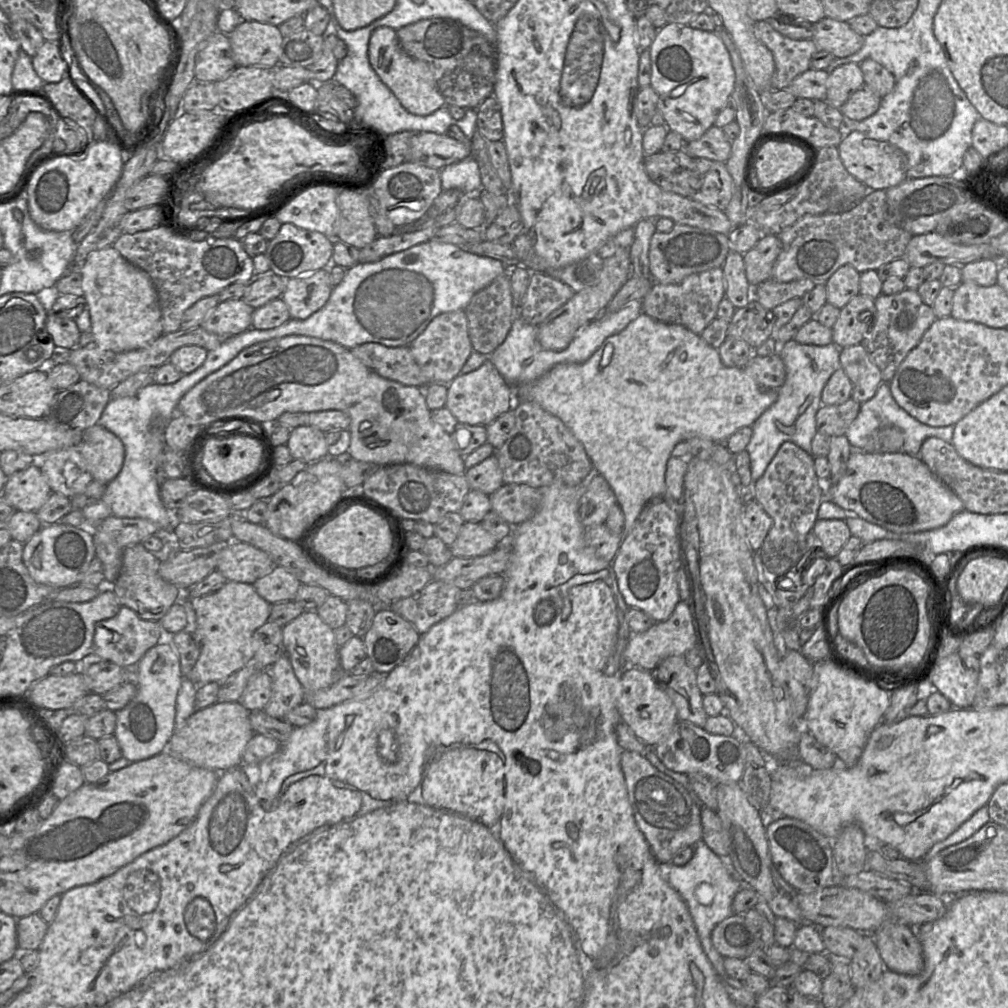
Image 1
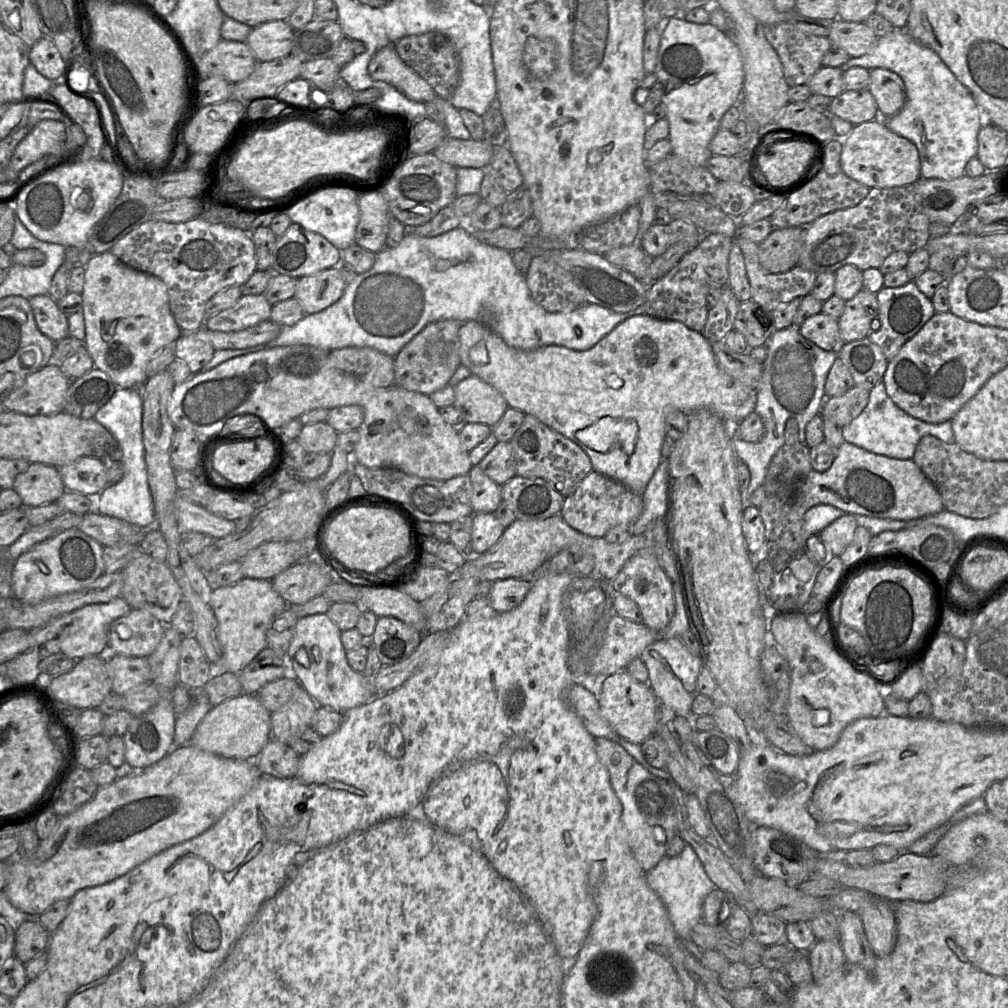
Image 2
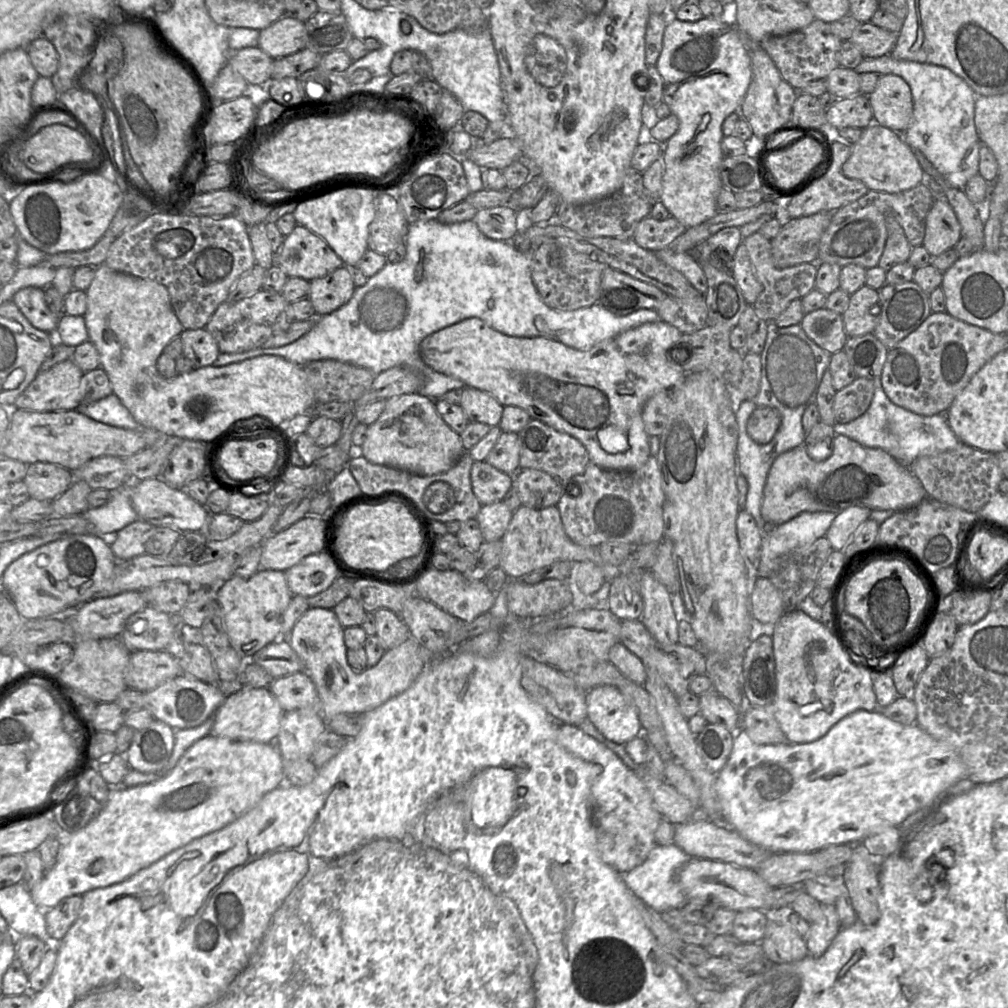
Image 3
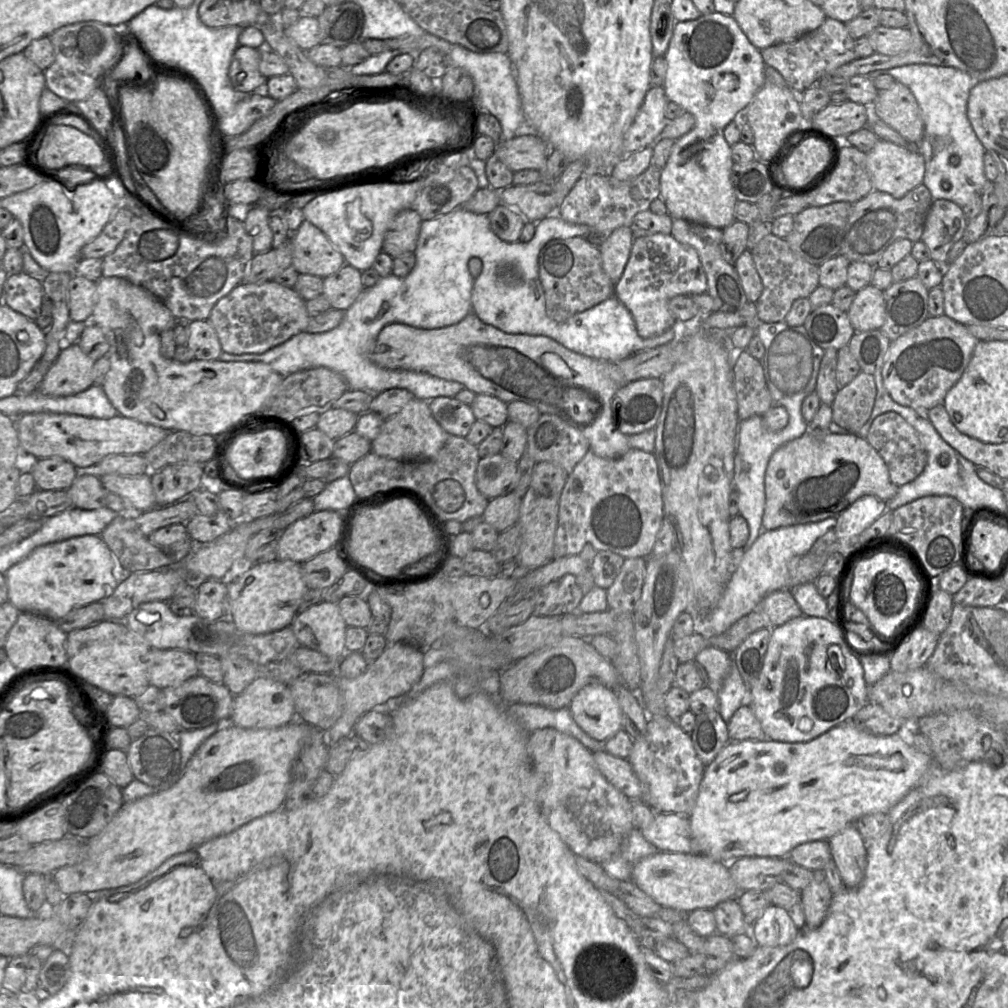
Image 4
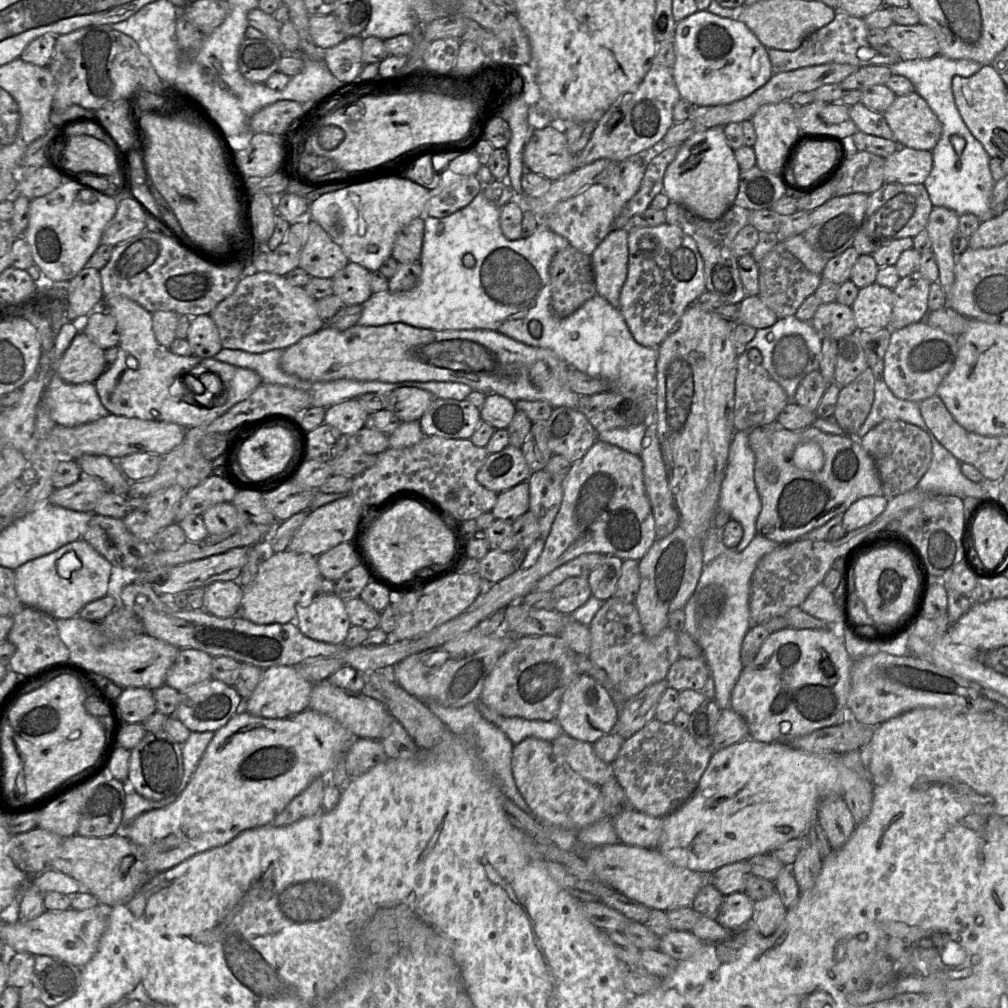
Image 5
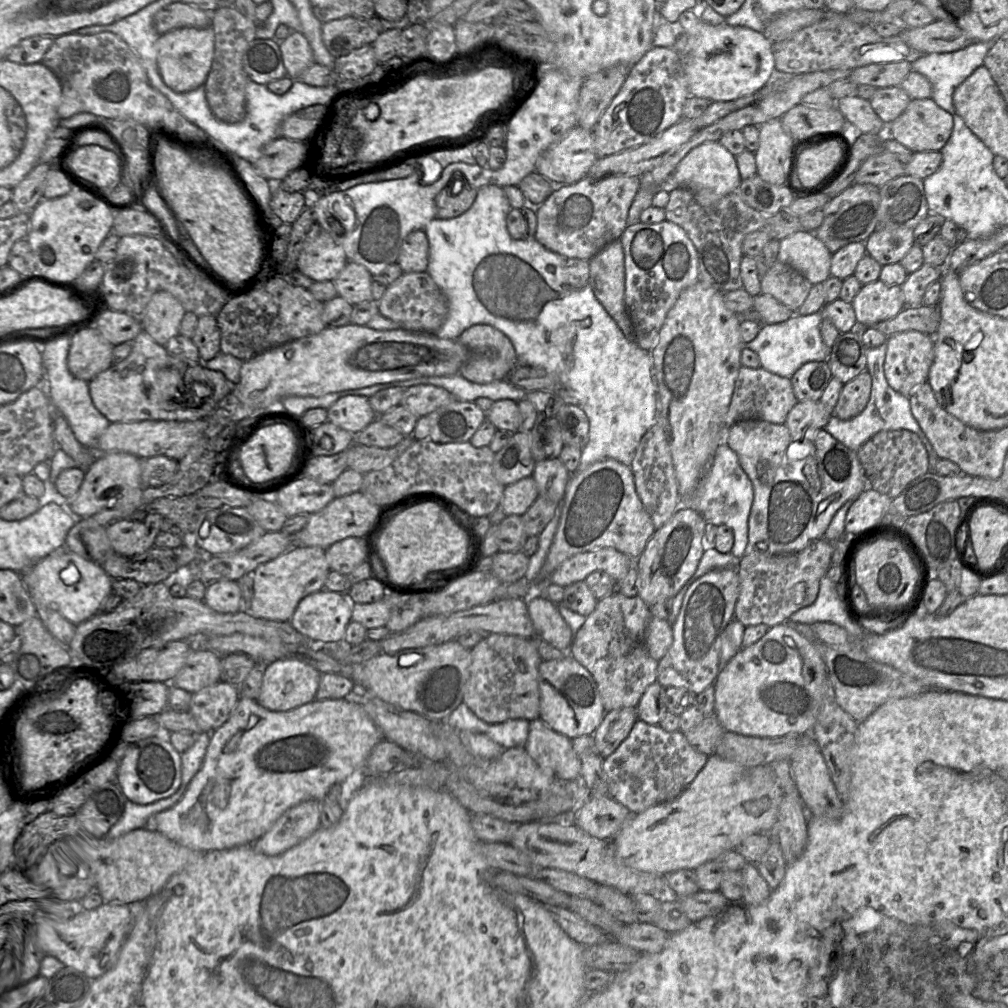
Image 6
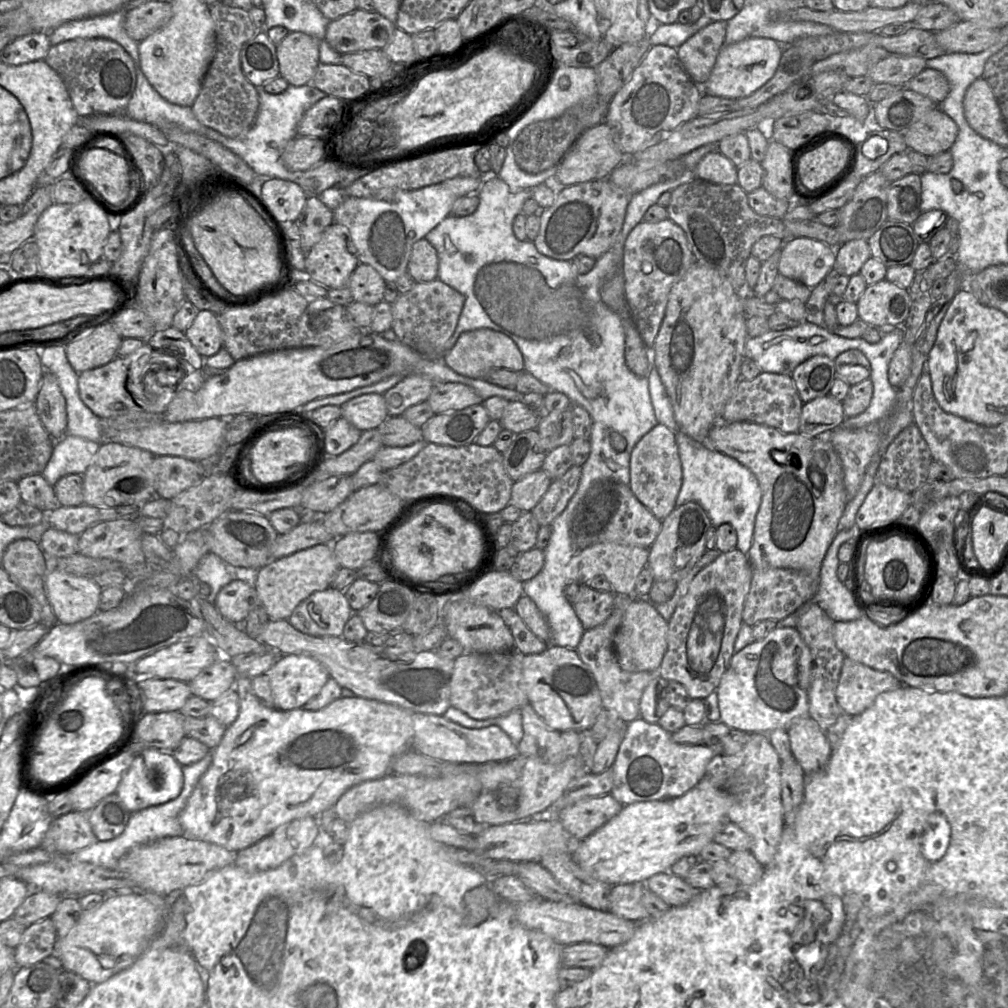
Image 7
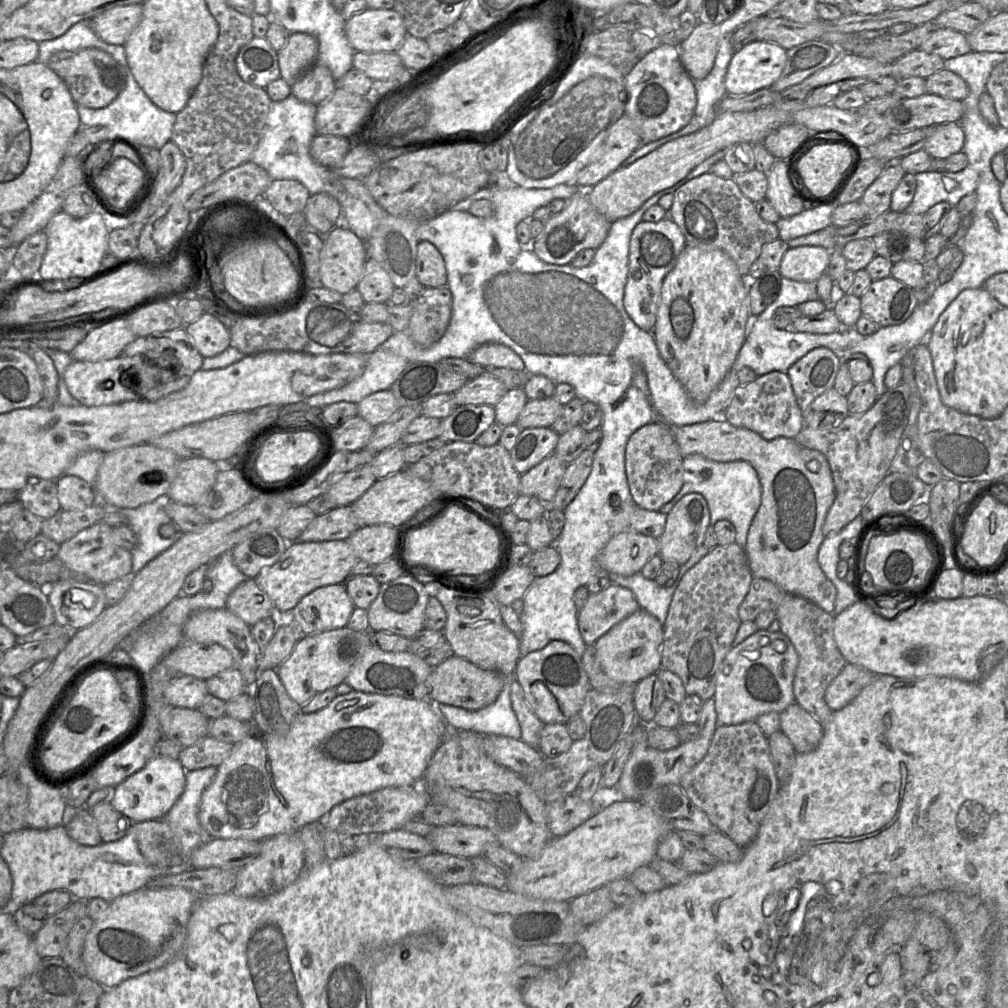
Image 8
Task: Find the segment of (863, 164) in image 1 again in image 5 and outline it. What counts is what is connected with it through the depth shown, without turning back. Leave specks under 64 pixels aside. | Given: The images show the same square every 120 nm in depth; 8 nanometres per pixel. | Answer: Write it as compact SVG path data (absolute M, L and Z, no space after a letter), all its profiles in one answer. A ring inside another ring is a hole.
M900 146L885 158L884 182L923 184L933 167L931 151Z

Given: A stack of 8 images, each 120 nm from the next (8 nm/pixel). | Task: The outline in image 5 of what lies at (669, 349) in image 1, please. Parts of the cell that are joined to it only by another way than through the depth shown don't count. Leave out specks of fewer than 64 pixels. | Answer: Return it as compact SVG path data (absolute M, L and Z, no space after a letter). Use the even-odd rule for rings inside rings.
M390 323L382 326L354 325L338 330L325 325L283 350L281 369L291 375L312 382L334 380L380 381L388 383L404 381L457 382L470 386L484 394L498 394L510 400L545 401L554 408L578 408L580 394L567 384L569 365L555 352L518 342L497 331L475 330L432 330L410 326L405 323Z

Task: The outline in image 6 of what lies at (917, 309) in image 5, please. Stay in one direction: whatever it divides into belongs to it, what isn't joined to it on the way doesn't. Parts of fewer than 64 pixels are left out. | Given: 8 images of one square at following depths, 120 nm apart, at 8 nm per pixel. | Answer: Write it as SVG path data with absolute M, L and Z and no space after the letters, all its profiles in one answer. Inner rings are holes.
M924 264L920 269L909 274L901 285L905 298L905 308L918 308L923 306L923 298L929 285L938 281L942 276L940 267Z

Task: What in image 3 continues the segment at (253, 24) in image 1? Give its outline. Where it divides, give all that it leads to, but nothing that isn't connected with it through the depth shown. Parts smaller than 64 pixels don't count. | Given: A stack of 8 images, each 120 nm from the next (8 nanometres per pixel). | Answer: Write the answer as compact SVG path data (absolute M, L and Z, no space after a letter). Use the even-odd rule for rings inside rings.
M284 15L260 31L258 47L273 59L292 55L306 47L304 22L293 15Z

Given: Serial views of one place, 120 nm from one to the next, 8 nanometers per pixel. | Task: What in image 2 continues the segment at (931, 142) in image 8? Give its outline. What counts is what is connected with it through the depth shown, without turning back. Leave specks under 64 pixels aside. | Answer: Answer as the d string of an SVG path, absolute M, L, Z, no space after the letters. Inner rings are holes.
M883 68L869 70L870 85L868 87L880 115L885 118L896 115L906 102L906 88L903 80L896 73Z

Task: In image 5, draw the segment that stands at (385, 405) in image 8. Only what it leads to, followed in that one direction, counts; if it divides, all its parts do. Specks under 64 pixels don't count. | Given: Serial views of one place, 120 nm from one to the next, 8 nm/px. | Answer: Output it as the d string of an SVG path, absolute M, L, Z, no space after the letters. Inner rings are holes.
M357 399L342 401L326 408L324 423L351 436L365 427L369 411Z

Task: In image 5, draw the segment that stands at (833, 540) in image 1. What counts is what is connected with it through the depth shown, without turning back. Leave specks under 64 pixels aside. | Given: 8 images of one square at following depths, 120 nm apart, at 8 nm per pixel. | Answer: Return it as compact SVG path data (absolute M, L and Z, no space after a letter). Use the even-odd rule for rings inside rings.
M884 494L863 497L844 512L841 525L846 533L874 521L886 508L888 498Z

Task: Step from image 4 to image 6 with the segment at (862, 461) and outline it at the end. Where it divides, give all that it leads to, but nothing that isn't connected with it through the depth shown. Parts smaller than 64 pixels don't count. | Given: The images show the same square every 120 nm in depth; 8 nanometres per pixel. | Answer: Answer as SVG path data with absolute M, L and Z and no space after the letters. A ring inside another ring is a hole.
M746 420L739 421L732 425L728 429L726 444L737 454L739 463L747 474L753 484L754 489L754 500L748 519L748 545L746 547L746 554L751 552L761 552L770 554L789 554L799 552L805 549L813 541L823 538L824 534L833 519L836 512L845 504L849 499L856 499L868 486L867 478L864 473L864 469L858 459L857 452L848 449L846 446L841 444L838 440L832 437L824 429L820 429L815 433L805 432L805 434L798 440L793 440L790 435L788 428L783 424L773 424L762 420ZM815 459L818 465L818 471L820 475L821 487L819 490L812 488L804 474L804 465L807 461Z

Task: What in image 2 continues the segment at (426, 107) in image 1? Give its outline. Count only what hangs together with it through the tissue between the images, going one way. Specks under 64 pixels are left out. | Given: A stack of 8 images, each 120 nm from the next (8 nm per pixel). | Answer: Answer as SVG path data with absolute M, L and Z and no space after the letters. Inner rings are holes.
M394 44L375 53L368 64L368 73L372 79L392 85L416 102L429 102L438 96L426 80L402 61Z

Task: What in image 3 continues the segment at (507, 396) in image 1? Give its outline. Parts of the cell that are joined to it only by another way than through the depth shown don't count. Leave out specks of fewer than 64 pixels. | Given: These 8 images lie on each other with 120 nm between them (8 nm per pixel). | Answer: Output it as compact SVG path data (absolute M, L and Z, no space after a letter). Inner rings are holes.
M464 386L459 405L464 410L470 422L498 426L502 418L504 406L487 392Z

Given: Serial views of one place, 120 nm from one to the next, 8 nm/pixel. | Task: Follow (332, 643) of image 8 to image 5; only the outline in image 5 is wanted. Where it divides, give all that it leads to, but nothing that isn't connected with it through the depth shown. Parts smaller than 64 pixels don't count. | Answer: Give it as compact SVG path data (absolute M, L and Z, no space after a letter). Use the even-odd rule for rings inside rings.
M274 666L263 670L262 677L250 698L244 700L242 709L262 718L281 719L309 708L310 695L315 683L304 678L294 666Z

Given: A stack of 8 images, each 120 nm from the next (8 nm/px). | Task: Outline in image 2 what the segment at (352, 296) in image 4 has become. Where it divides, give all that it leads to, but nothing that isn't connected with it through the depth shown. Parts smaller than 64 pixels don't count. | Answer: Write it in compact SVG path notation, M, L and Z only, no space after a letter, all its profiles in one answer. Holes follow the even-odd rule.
M332 267L318 274L299 278L294 298L305 314L318 313L337 302L346 285L339 267Z

